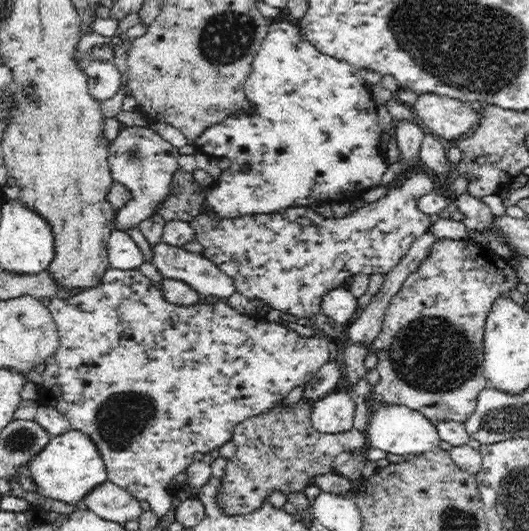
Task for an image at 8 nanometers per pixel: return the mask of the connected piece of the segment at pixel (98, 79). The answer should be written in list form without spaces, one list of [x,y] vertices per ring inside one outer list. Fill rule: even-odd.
[[[113,60],[89,64],[85,76],[88,92],[99,103],[114,97],[120,89],[121,72],[115,67]]]

